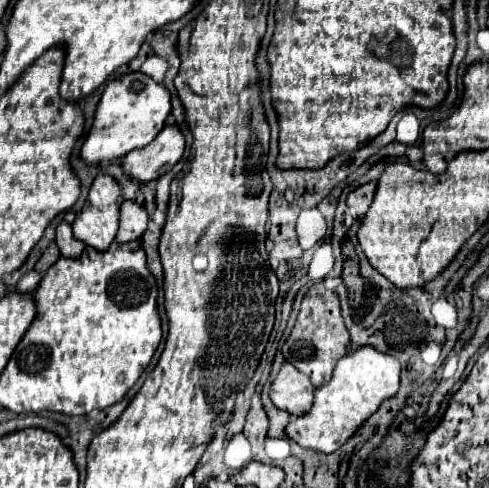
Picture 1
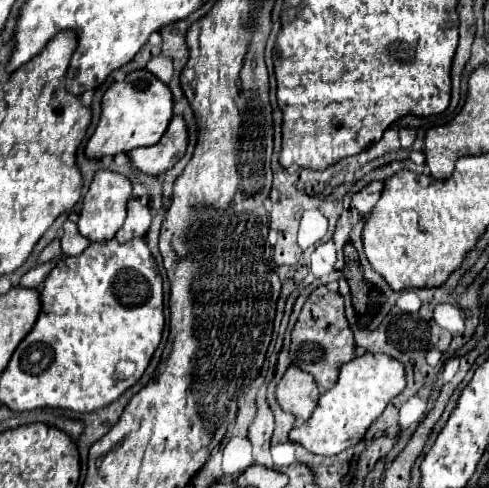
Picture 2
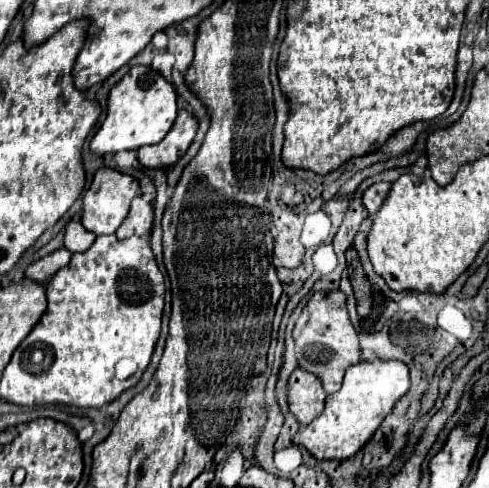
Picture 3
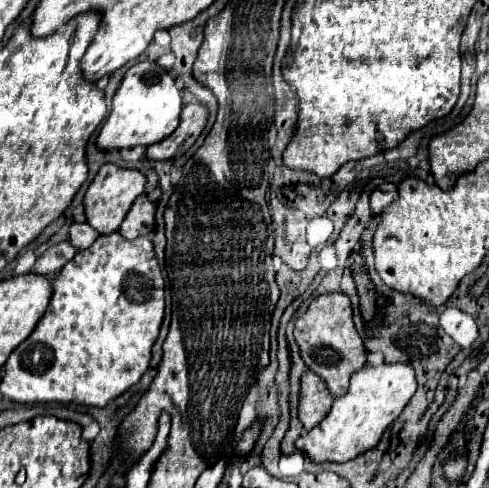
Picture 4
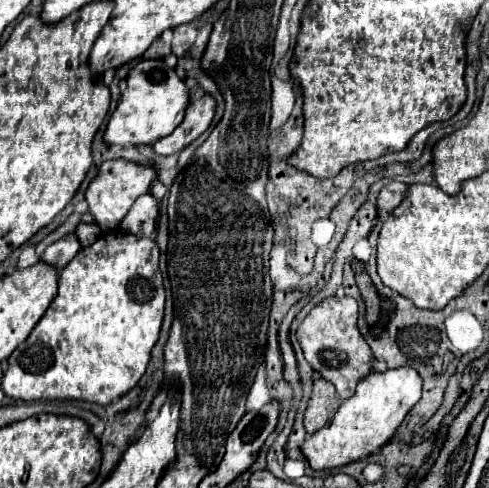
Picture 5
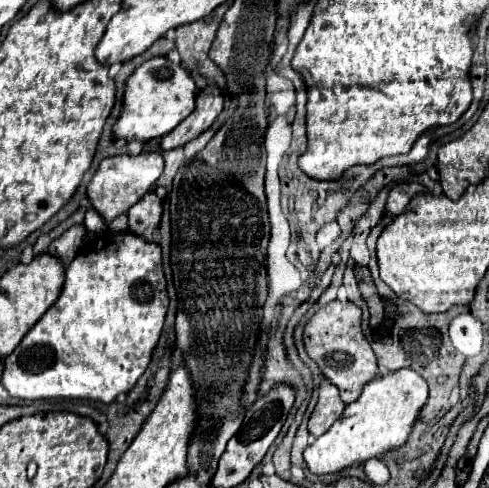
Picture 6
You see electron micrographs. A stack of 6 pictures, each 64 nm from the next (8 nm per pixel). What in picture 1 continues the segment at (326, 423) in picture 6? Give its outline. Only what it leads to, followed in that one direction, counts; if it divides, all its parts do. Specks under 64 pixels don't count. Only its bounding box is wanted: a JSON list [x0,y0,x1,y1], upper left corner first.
[270,362,316,418]

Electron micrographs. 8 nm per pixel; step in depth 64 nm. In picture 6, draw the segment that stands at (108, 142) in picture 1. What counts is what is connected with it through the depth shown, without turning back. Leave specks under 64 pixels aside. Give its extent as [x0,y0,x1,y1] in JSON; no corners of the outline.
[114,56,196,142]

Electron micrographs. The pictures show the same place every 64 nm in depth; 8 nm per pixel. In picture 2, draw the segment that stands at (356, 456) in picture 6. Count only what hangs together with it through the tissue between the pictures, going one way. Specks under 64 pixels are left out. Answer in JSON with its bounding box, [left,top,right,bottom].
[290,354,406,456]

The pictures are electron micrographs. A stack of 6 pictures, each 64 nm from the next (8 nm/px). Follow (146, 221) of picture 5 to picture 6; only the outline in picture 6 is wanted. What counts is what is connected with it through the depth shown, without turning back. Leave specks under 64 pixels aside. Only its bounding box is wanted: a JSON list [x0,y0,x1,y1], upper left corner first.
[128,190,162,240]

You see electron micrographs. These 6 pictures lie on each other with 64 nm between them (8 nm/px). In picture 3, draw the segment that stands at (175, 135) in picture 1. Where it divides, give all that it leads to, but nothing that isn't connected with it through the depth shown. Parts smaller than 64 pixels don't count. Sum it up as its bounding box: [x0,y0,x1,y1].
[138,110,198,168]

